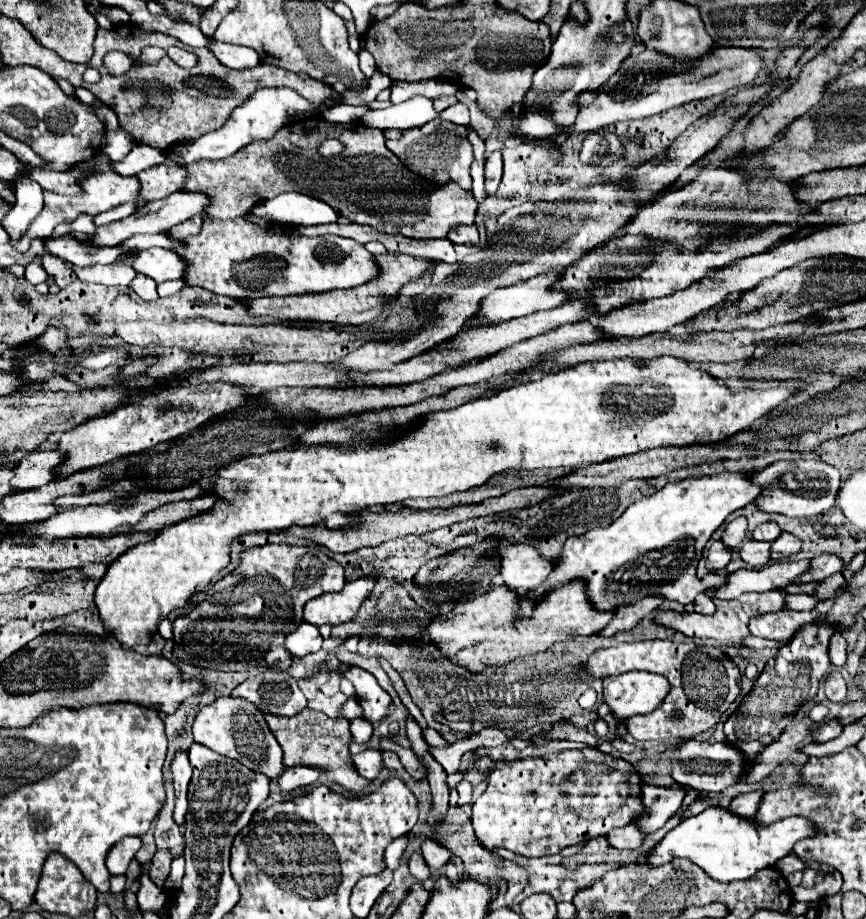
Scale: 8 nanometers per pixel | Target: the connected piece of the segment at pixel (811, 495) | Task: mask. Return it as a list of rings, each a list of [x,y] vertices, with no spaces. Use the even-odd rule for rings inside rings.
[[[787,460],[775,462],[765,470],[759,470],[751,476],[753,484],[761,486],[759,498],[755,498],[755,506],[761,512],[783,514],[789,518],[805,518],[821,514],[835,506],[837,492],[841,488],[839,470],[821,462],[821,460]]]

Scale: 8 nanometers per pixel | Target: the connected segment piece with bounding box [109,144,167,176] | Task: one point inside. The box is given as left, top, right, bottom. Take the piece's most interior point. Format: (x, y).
(141, 157)

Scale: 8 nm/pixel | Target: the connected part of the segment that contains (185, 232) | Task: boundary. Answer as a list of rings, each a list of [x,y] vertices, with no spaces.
[[[195,216],[195,220],[189,220],[189,222],[179,224],[177,228],[171,228],[171,232],[169,232],[167,236],[173,236],[173,238],[187,238],[187,236],[199,234],[199,228],[201,228],[201,216]]]

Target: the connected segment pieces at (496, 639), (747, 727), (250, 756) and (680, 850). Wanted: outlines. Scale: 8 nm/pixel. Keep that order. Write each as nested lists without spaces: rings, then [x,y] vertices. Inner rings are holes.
[[[567,584],[567,588],[555,588],[555,592],[551,592],[551,596],[543,600],[543,604],[539,604],[539,608],[535,608],[535,616],[531,616],[531,620],[519,620],[519,624],[511,628],[511,612],[517,598],[519,596],[515,592],[501,586],[483,596],[459,602],[447,614],[433,618],[433,622],[427,626],[427,632],[419,640],[435,644],[447,660],[463,666],[469,672],[479,674],[485,668],[507,666],[527,656],[547,652],[551,644],[563,642],[571,636],[597,634],[609,624],[611,616],[615,614],[595,612],[595,608],[587,604],[583,584]]]
[[[805,624],[801,630],[775,654],[775,660],[769,660],[761,676],[755,680],[751,692],[743,698],[739,708],[729,716],[725,722],[725,736],[727,744],[743,752],[745,760],[755,760],[755,756],[775,742],[783,732],[783,710],[795,710],[807,702],[807,678],[811,682],[809,696],[813,696],[823,680],[823,672],[819,676],[817,670],[827,670],[827,640],[833,636],[835,626],[831,624]],[[809,668],[809,676],[807,676]]]
[[[231,696],[217,698],[217,702],[203,708],[199,712],[199,716],[195,718],[193,736],[195,736],[197,744],[207,746],[221,756],[237,760],[243,766],[251,768],[253,772],[265,774],[269,780],[277,780],[285,770],[283,750],[279,748],[275,736],[271,736],[271,730],[267,728],[265,720],[263,720],[263,712],[259,712],[259,708],[247,704],[245,700],[231,698]]]
[[[711,806],[669,830],[665,838],[647,854],[647,860],[653,866],[661,866],[671,858],[689,858],[711,878],[719,882],[733,882],[751,878],[759,870],[775,866],[775,862],[787,856],[799,840],[815,834],[817,824],[803,816],[789,816],[773,824],[755,824],[751,818],[743,818],[721,806]]]

